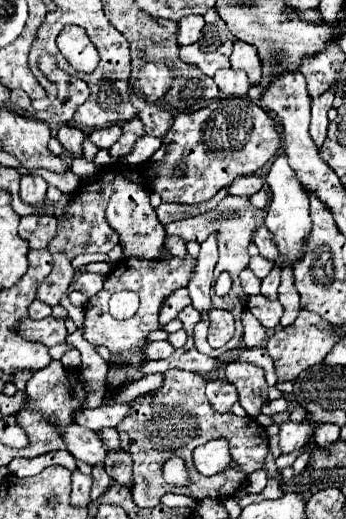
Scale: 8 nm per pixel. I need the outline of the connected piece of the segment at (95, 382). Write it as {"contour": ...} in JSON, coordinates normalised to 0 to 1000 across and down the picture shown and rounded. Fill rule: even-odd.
{"contour":[[[220,634],[220,642],[197,645],[191,657],[202,665],[214,665],[231,676],[231,684],[237,684],[237,707],[225,711],[225,726],[237,726],[237,738],[249,742],[249,757],[254,757],[249,784],[277,788],[277,784],[295,780],[312,699],[277,680],[277,669],[260,665],[237,649],[237,634]]]}

